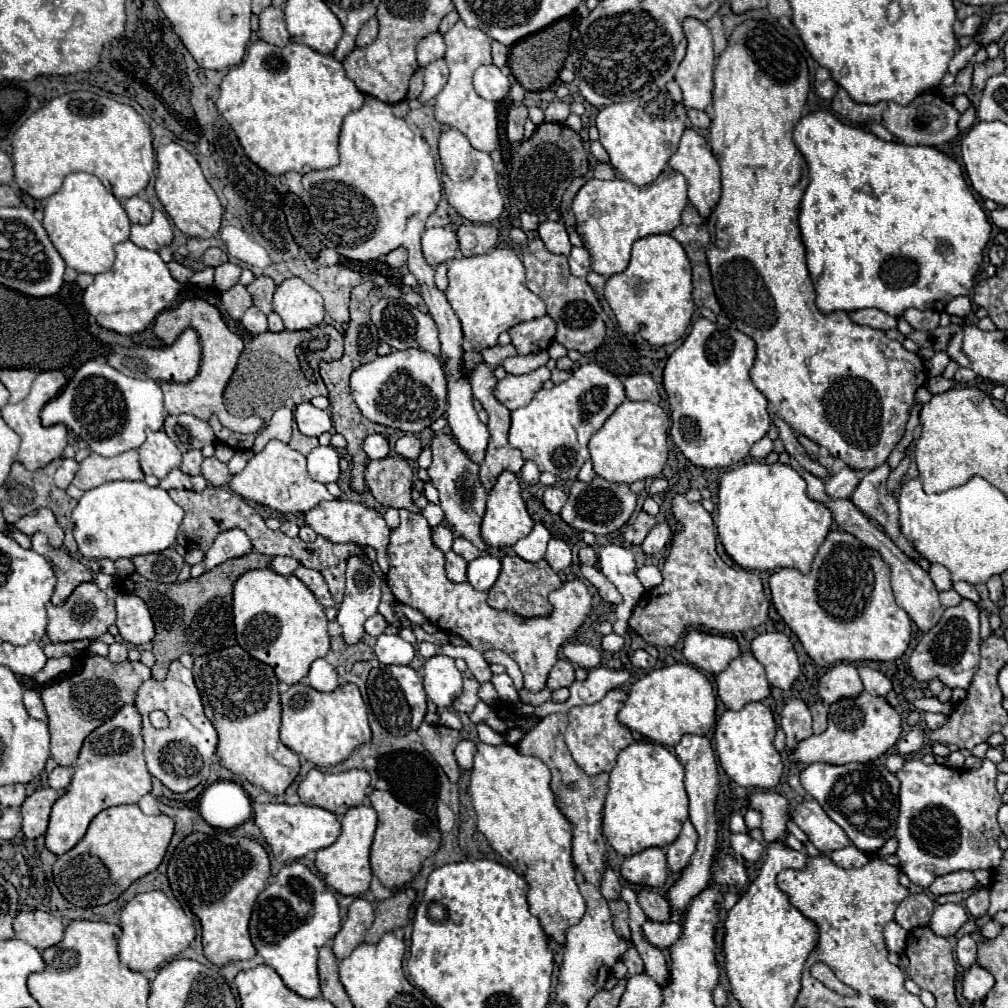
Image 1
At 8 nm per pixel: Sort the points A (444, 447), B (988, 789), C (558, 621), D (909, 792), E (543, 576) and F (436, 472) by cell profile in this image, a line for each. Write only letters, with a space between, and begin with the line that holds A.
A F
B D
C
E

